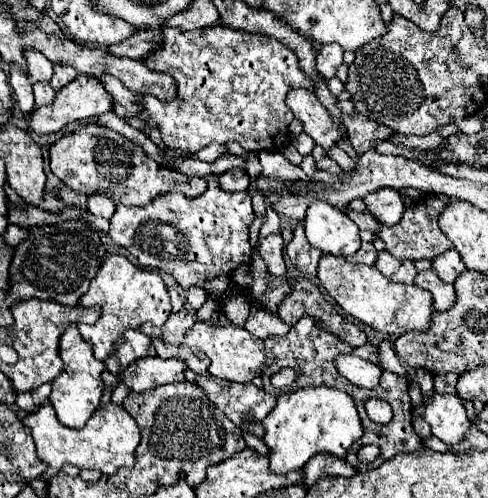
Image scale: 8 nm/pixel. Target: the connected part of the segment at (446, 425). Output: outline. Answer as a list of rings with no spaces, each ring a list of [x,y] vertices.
[[[434,393],[432,401],[424,401],[424,407],[424,419],[430,423],[432,433],[440,441],[446,445],[456,445],[466,437],[472,423],[460,397]]]

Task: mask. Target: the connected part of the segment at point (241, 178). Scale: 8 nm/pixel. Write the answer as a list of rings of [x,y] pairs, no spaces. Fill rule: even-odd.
[[[232,169],[220,175],[220,187],[224,191],[246,191],[250,185],[250,175],[244,169]]]

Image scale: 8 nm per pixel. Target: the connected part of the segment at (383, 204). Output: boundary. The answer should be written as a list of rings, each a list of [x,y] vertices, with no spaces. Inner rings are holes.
[[[396,189],[372,191],[362,201],[368,205],[368,211],[384,225],[396,225],[404,215],[404,203]]]

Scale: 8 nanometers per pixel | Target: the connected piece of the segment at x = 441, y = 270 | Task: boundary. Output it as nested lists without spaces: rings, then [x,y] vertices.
[[[448,249],[446,253],[434,257],[432,267],[438,273],[438,277],[444,279],[446,283],[454,283],[454,279],[466,269],[466,265],[462,263],[460,253],[456,253],[456,249]]]

